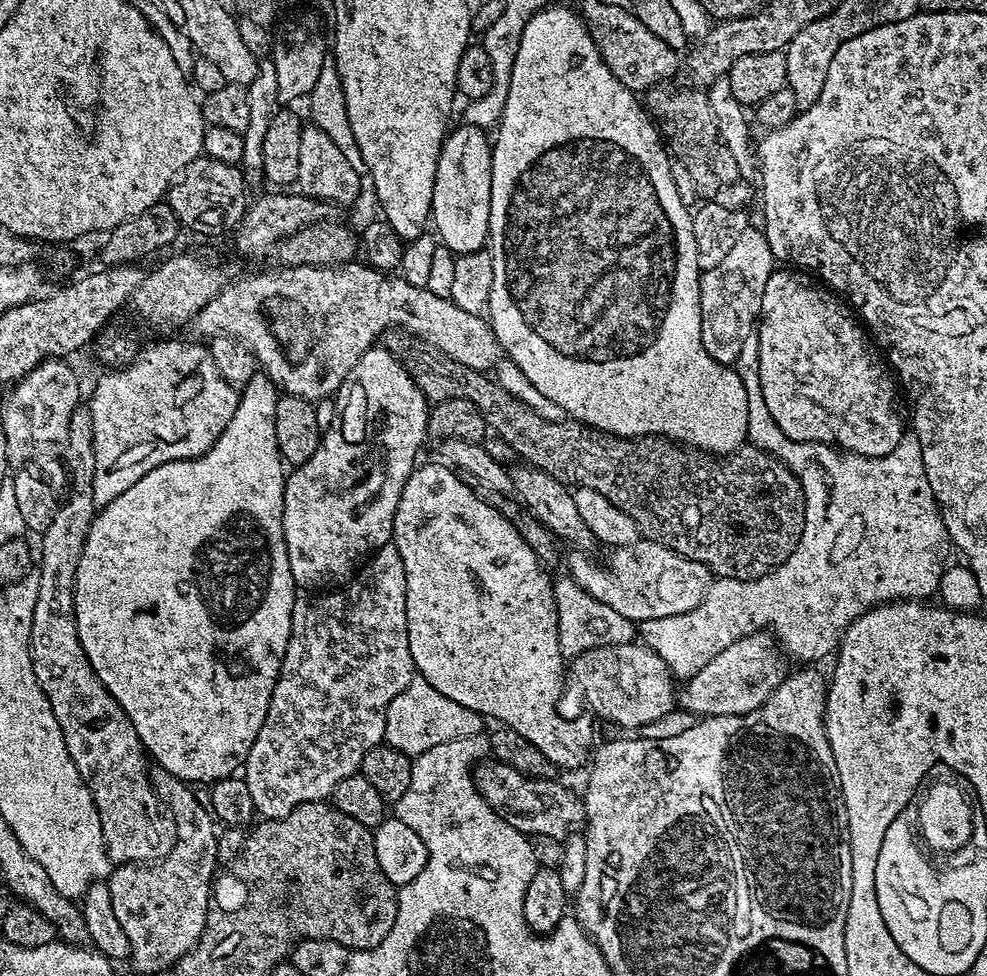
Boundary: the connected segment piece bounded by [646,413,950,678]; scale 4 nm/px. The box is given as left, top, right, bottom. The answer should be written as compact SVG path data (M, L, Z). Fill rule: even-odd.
M767 413L763 416L755 415L750 419L748 440L756 448L777 456L800 479L800 485L803 488L803 494L805 496L802 538L798 542L798 546L790 554L790 558L786 562L782 562L782 566L778 566L774 571L767 572L765 576L760 576L757 580L735 580L734 578L713 579L711 586L708 587L707 594L705 594L698 606L694 606L694 610L675 616L674 625L676 624L676 628L668 628L672 626L649 627L652 629L649 630L648 637L646 637L648 647L654 650L654 654L658 654L658 658L662 658L662 662L672 671L673 677L676 678L687 678L696 674L716 654L721 653L722 650L726 650L732 642L738 642L743 636L750 635L754 629L771 629L775 639L778 641L779 647L788 656L790 654L796 660L804 660L800 662L816 662L812 660L820 660L823 656L828 655L828 657L831 657L839 649L840 639L843 638L844 632L848 627L870 609L877 608L879 604L891 604L893 600L923 601L925 598L935 597L940 591L940 579L946 567L944 547L949 547L950 541L948 539L948 532L944 528L944 523L940 517L940 507L936 505L936 499L930 490L930 482L926 478L926 466L922 462L922 446L918 442L915 432L911 430L905 431L904 437L900 439L899 449L893 452L891 456L859 456L857 452L846 452L830 444L798 442L794 438L786 438L786 434L782 434L782 430L778 430L778 422L774 422L774 418L770 418L770 414ZM826 493L828 493L828 500L822 498Z

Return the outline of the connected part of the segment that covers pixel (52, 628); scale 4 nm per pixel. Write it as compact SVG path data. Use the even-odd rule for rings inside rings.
M81 406L70 414L70 430L62 445L64 464L68 467L68 480L72 483L72 493L63 497L62 503L54 514L54 522L39 537L38 548L38 598L34 602L34 614L30 626L30 658L34 666L34 678L38 678L38 686L42 686L42 694L50 702L54 710L54 718L58 718L58 726L62 730L62 738L66 738L66 750L78 766L78 774L86 782L90 794L94 798L94 806L98 810L98 818L102 822L102 838L108 851L108 857L116 866L151 866L166 858L176 841L176 827L172 817L168 815L156 791L152 789L152 778L149 772L150 764L140 743L138 734L126 718L122 706L102 686L98 674L90 666L86 654L82 650L82 642L78 638L76 611L74 610L74 586L78 562L82 558L82 546L88 537L92 518L98 509L94 502L94 428L91 411Z

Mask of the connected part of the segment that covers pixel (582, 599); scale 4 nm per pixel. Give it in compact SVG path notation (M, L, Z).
M569 576L553 583L556 618L558 620L559 646L566 658L581 657L591 649L605 648L608 645L633 643L636 636L635 621L622 617L622 614L592 598Z

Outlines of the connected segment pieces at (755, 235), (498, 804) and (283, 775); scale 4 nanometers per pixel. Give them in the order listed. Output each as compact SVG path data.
M749 226L738 237L730 254L713 268L703 269L700 278L700 313L702 342L719 364L735 365L746 334L757 327L762 310L762 294L774 270L774 257L768 239L759 227Z
M488 758L485 764L474 768L476 789L482 794L483 803L487 804L505 825L516 828L523 835L531 838L546 834L546 838L563 841L573 835L576 828L585 823L584 801L568 788L559 784L559 779L539 780L536 776L527 776L510 766L500 763L495 758Z
M389 542L372 553L370 563L372 565L365 570L364 576L357 575L351 583L344 586L349 586L349 588L341 587L339 590L328 590L323 594L304 594L294 602L290 642L286 646L286 654L282 658L274 694L270 698L270 710L266 710L266 722L262 722L262 730L258 730L258 738L254 738L254 746L250 746L250 754L242 769L242 778L246 782L246 786L250 786L250 798L254 798L257 813L265 820L281 820L283 816L290 814L290 810L294 810L300 804L327 801L332 795L334 786L338 786L338 782L342 782L342 778L357 775L362 758L366 758L368 751L384 739L386 710L390 706L390 702L394 702L394 698L398 698L398 694L402 694L402 690L406 690L406 686L410 686L414 675L414 665L410 654L408 627L406 626L406 570L402 566L402 556L398 554L396 545Z

